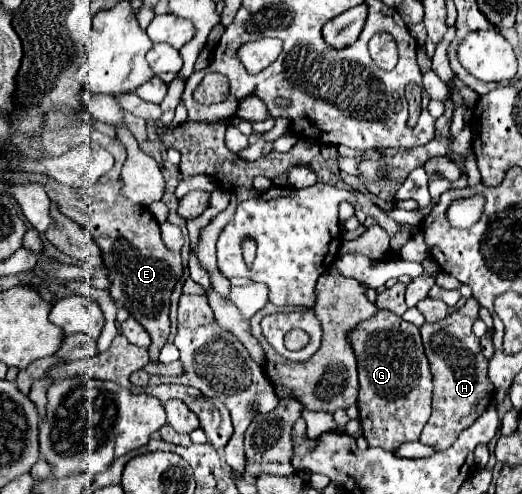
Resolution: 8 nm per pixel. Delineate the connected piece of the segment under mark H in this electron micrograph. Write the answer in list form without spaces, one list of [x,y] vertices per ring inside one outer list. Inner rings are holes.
[[[471,296],[465,306],[455,310],[451,316],[421,326],[425,356],[429,360],[429,368],[433,374],[433,414],[421,432],[421,442],[437,446],[439,450],[447,450],[463,432],[463,428],[471,426],[481,412],[493,400],[493,384],[487,378],[487,358],[481,352],[479,338],[473,334],[471,326],[479,316],[479,302]]]

